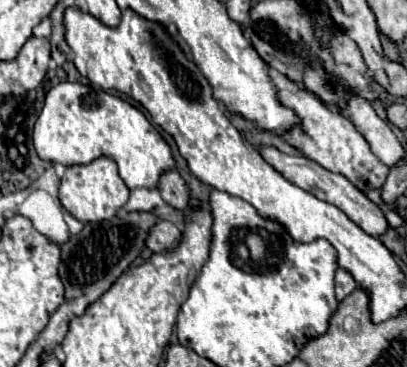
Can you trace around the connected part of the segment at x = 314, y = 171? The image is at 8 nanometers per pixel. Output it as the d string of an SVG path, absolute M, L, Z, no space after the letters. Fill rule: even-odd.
M268 145L262 147L260 155L262 155L280 175L284 175L288 181L292 181L292 183L298 185L300 189L304 189L304 191L316 195L316 197L322 199L322 201L328 201L328 203L336 205L336 207L338 207L340 211L344 211L358 227L362 227L368 235L380 237L380 235L384 235L384 233L388 231L390 225L388 225L384 213L380 211L380 207L378 207L376 203L372 203L360 189L356 189L344 175L330 173L328 169L324 169L322 165L314 163L314 161L308 159L308 157L290 155L290 153L284 153L284 151L280 151L280 149L276 149L276 147L268 147Z

